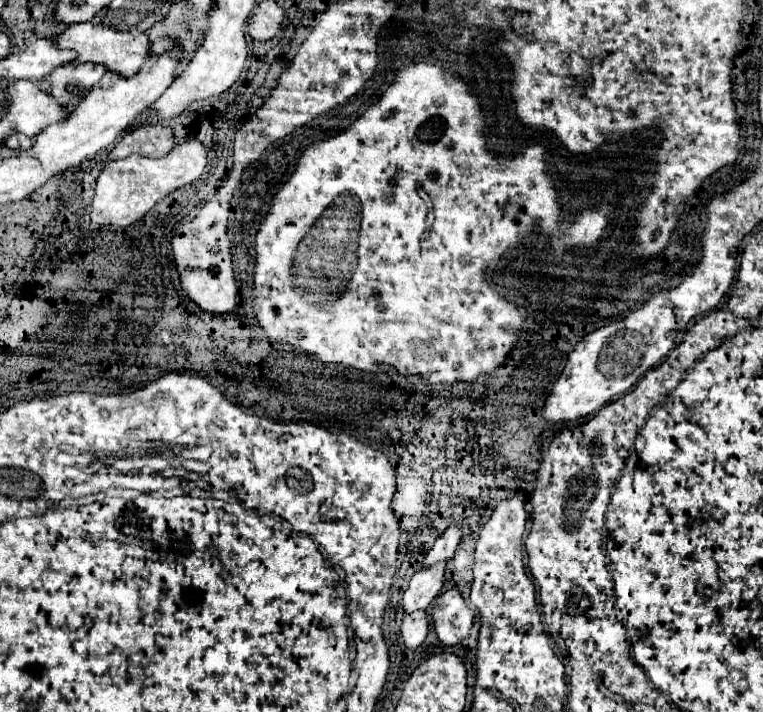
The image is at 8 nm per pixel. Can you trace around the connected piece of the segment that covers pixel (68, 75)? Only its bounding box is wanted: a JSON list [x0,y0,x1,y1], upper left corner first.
[50,63,107,105]

